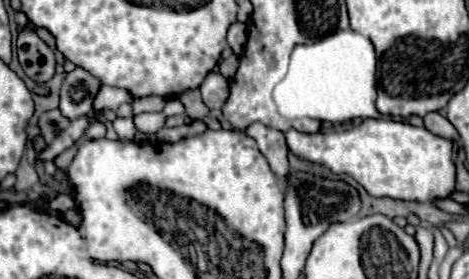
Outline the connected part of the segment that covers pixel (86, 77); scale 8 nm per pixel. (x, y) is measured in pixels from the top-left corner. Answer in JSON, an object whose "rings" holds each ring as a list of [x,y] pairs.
{"rings":[[[76,67],[74,71],[66,73],[60,89],[60,111],[68,119],[76,119],[86,115],[98,95],[102,83],[92,77],[86,69]]]}

